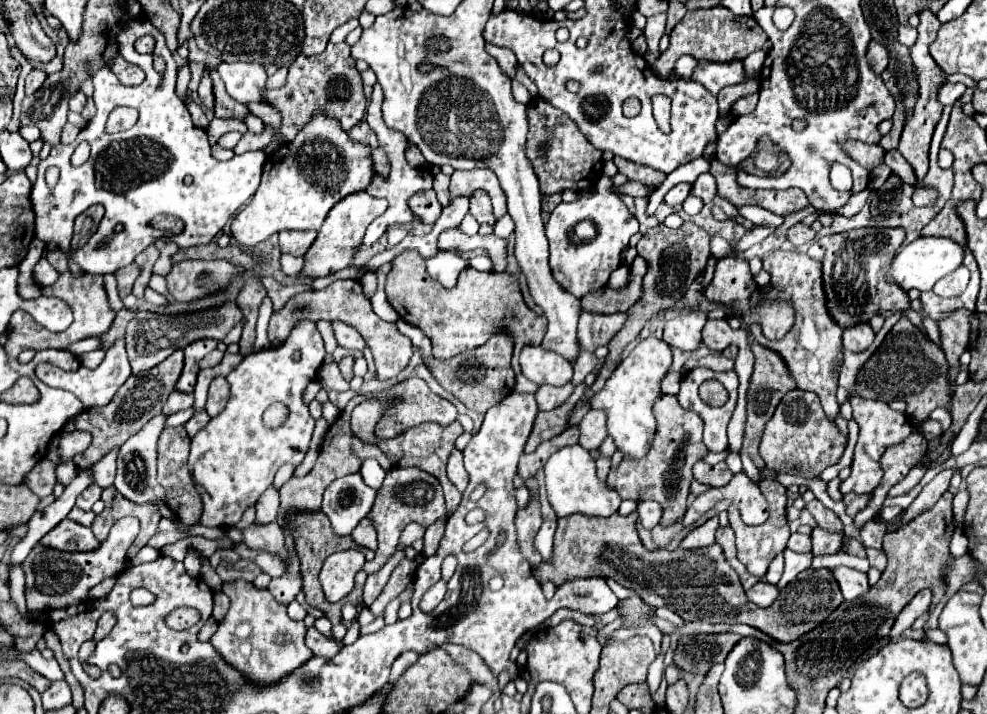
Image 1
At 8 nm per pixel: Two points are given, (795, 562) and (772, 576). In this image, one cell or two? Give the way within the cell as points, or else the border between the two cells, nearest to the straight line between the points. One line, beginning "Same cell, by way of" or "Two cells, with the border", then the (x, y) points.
Two cells, with the border (777, 586), (778, 581), (780, 581), (780, 579), (782, 578), (785, 569), (785, 557), (783, 556), (783, 554)

